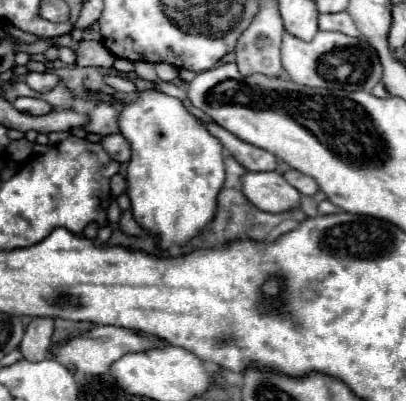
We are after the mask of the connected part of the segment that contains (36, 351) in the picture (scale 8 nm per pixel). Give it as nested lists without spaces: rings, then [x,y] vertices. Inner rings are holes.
[[[34,318],[28,324],[26,334],[20,342],[20,350],[22,350],[24,358],[32,360],[32,362],[48,358],[52,332],[54,332],[54,320],[52,318]]]

